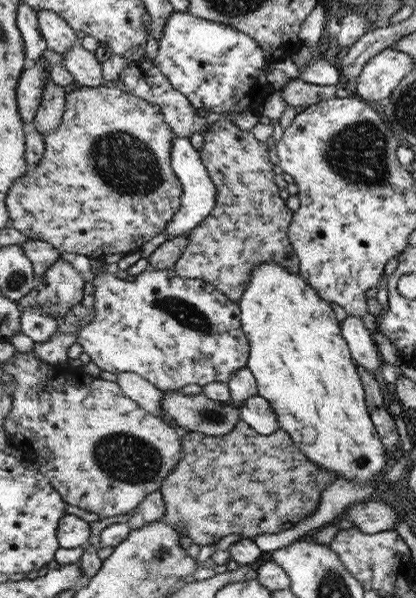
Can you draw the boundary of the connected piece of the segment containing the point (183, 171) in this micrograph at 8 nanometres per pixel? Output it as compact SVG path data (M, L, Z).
M176 136L171 147L171 163L175 174L183 184L182 205L167 224L165 234L168 238L189 233L214 210L216 203L216 185L212 184L206 166L202 163L199 151L190 143L190 138Z

